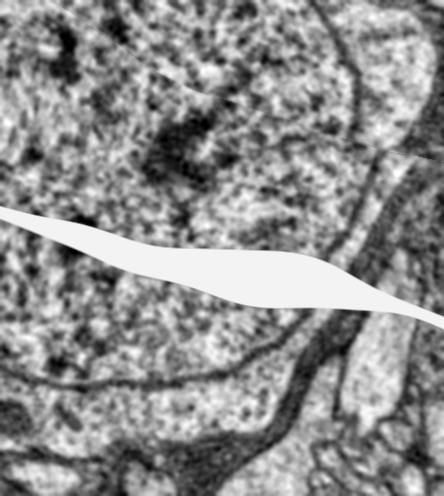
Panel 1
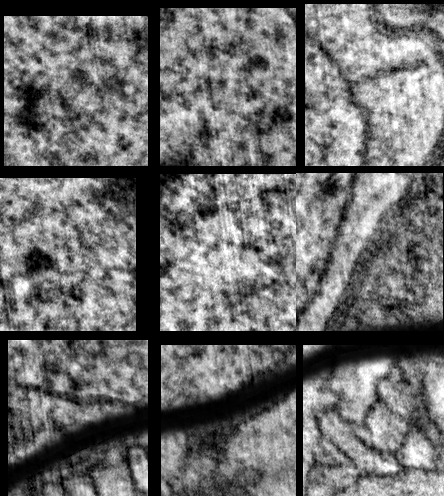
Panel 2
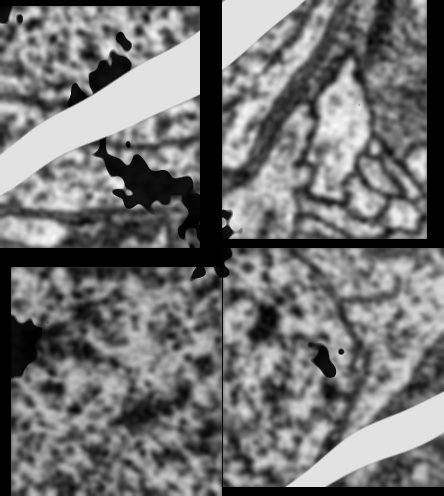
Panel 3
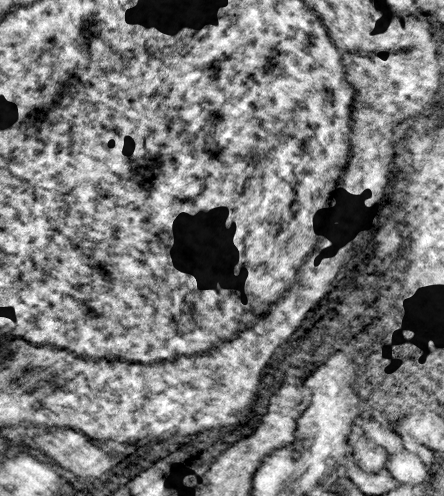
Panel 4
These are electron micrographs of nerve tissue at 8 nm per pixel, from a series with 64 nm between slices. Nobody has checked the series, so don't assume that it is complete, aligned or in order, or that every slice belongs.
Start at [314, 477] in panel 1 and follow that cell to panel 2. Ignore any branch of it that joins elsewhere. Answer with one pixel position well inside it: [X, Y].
[325, 454]

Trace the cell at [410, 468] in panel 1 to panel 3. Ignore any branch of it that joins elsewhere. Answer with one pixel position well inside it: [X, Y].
[400, 214]

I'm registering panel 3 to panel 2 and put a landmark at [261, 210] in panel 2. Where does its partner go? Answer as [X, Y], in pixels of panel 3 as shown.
[251, 421]

